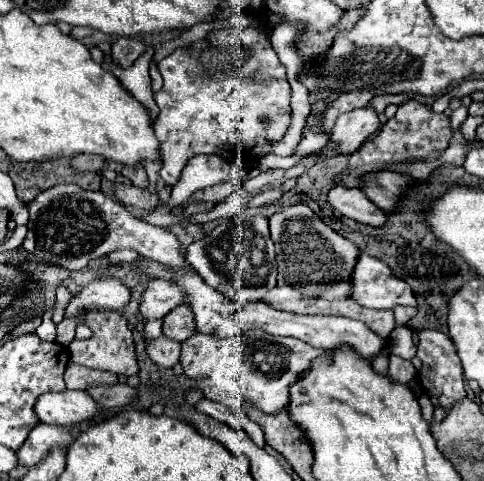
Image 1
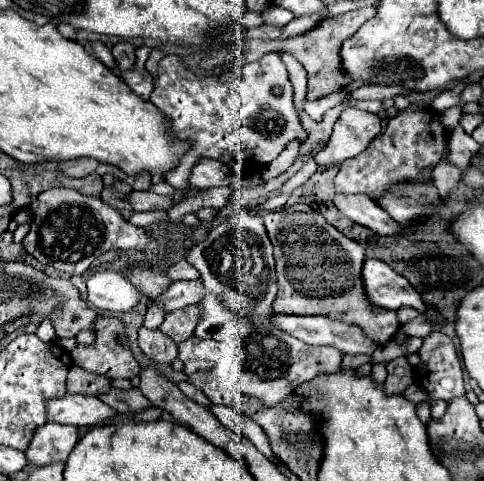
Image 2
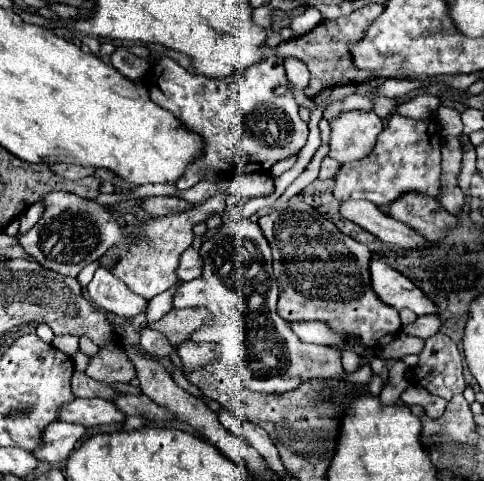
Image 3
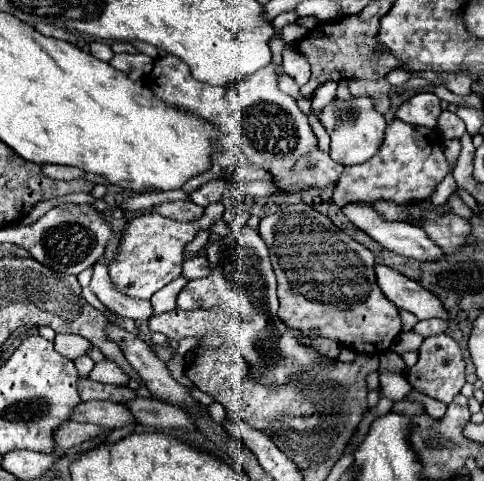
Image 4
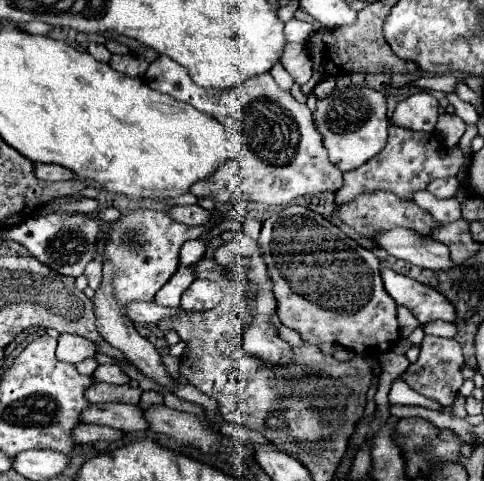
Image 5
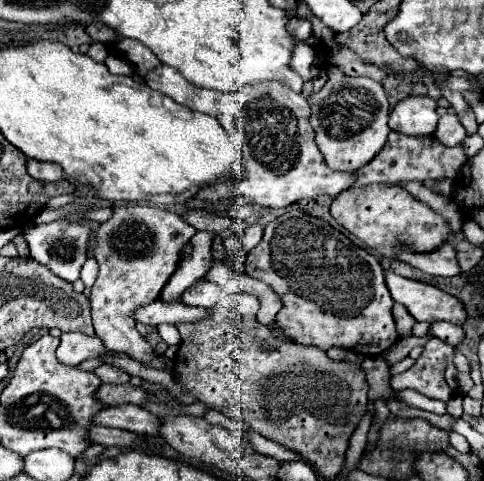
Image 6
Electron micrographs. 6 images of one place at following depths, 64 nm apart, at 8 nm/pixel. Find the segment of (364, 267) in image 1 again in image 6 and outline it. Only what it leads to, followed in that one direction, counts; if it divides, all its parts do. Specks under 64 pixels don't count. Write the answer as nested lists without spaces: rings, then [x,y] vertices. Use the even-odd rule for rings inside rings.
[[[386,270],[386,286],[394,298],[394,302],[408,308],[408,312],[418,322],[436,322],[446,320],[452,324],[462,324],[466,320],[464,306],[450,294],[404,276],[398,276]]]

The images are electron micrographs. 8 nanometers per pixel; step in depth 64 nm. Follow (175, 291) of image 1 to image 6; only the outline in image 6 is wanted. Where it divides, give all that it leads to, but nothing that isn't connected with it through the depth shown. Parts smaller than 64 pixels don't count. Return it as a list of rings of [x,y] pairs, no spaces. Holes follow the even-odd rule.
[[[208,280],[196,282],[182,296],[182,302],[186,306],[198,306],[198,308],[212,308],[218,300],[220,300],[220,288]]]

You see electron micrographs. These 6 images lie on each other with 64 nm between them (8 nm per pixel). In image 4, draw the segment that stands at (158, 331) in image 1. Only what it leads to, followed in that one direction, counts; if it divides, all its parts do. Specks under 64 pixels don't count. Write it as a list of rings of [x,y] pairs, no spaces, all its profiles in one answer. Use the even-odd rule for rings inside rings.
[[[178,276],[172,284],[164,286],[162,290],[158,290],[158,292],[152,296],[150,302],[152,302],[152,308],[154,308],[154,314],[156,314],[156,316],[176,308],[176,296],[178,296],[178,292],[186,286],[186,282],[188,282],[188,280],[186,280],[184,276]]]

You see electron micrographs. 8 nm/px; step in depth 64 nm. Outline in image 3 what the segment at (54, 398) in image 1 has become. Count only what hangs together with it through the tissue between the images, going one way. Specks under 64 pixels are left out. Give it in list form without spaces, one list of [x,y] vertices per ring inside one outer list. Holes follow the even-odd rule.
[[[74,398],[68,404],[58,408],[58,420],[72,422],[80,426],[98,426],[98,424],[112,424],[122,422],[126,416],[114,408],[112,402],[102,398]]]

